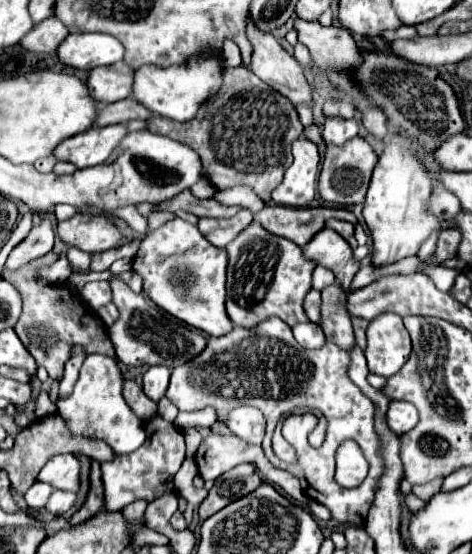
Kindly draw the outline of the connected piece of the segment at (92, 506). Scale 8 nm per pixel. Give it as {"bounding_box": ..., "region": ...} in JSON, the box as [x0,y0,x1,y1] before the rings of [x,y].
{"bounding_box":[69,461,105,525],"region":[[[93,461],[91,465],[91,491],[85,501],[85,505],[71,517],[69,525],[81,525],[95,517],[99,511],[105,509],[105,491],[103,491],[103,479],[101,479],[101,469],[99,463]]]}

